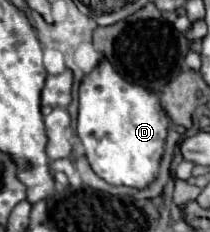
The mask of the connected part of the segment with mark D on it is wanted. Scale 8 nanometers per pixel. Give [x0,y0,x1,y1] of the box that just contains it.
[77,59,169,189]

